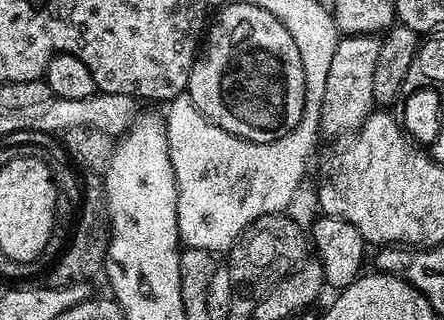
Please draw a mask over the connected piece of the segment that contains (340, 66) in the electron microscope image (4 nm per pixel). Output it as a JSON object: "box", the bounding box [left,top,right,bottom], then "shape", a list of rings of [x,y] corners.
{"box":[320,35,380,137],"shape":[[[377,35],[342,36],[339,39],[336,55],[332,58],[332,66],[328,70],[328,83],[324,89],[320,127],[323,137],[345,137],[359,128],[369,118],[370,113],[375,111],[372,74],[376,74],[376,58],[379,54],[380,40]]]}

